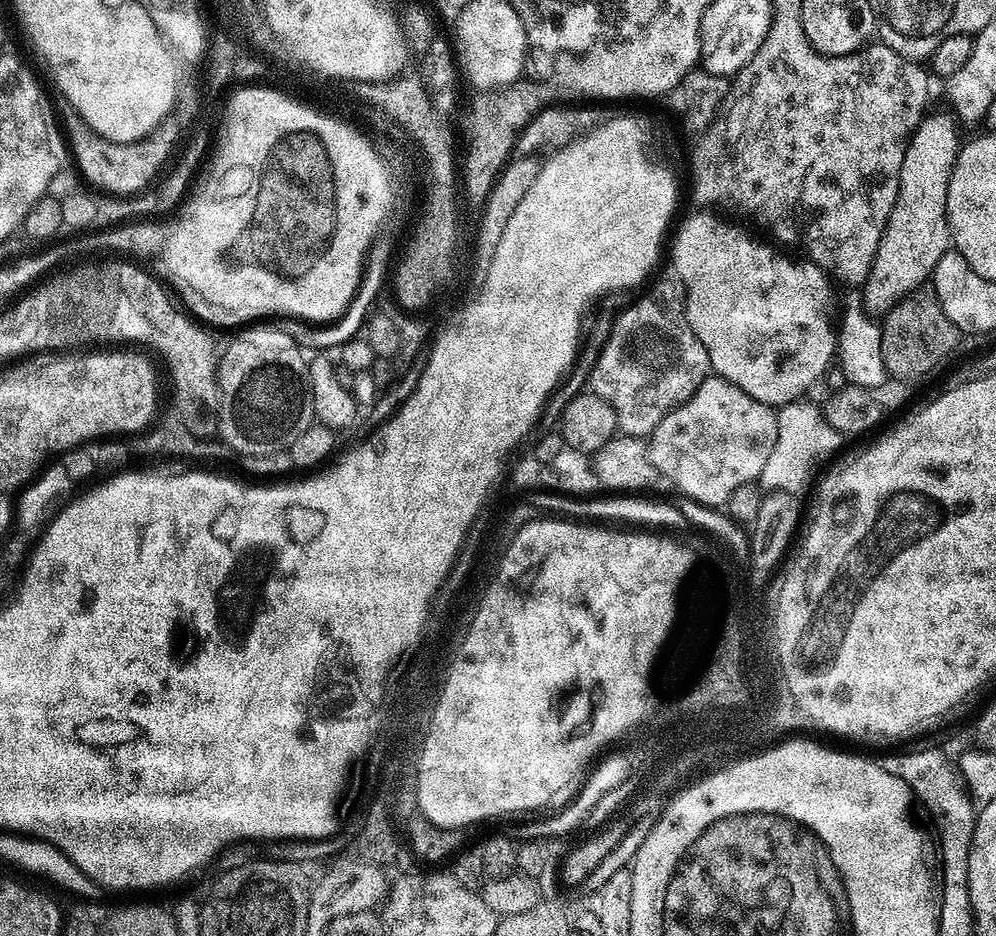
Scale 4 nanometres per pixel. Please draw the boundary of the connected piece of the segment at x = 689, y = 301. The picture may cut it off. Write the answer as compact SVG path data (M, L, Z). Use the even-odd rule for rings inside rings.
M696 210L700 212L696 212L693 216L688 216L684 221L680 224L680 229L676 232L676 237L672 240L672 264L676 267L675 275L680 279L684 284L684 306L688 314L688 321L690 322L690 326L694 330L694 334L698 334L698 338L702 342L702 346L706 346L706 350L708 351L708 357L710 358L710 362L712 363L711 371L715 373L717 376L721 376L723 380L728 380L734 386L738 386L741 388L746 394L750 394L750 398L754 398L758 402L762 402L763 404L767 404L769 406L783 406L785 404L794 404L797 403L801 398L807 397L804 396L808 391L811 390L812 387L815 386L816 383L820 380L820 375L823 374L824 371L828 368L828 363L834 360L834 357L837 355L837 329L834 327L834 320L832 324L832 316L828 311L832 308L832 284L833 281L830 279L827 272L824 269L819 268L817 264L812 263L811 260L807 258L801 258L801 260L792 261L790 257L783 256L782 253L779 252L781 249L779 247L771 248L768 244L763 244L760 240L755 240L754 237L751 236L748 232L743 232L742 229L739 228L736 224L731 224L728 220L723 220L720 216L711 216L711 211L708 210Z

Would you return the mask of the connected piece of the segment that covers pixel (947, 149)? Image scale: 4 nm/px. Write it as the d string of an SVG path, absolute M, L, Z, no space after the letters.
M925 115L908 142L906 158L902 158L898 198L894 202L892 213L884 227L882 242L874 254L870 274L862 286L864 309L873 317L887 316L888 311L903 296L909 296L915 288L921 287L931 277L934 266L938 266L938 258L942 258L942 254L946 254L950 250L946 194L950 186L950 174L956 161L956 155L960 153L962 147L962 140L956 137L957 121L951 115L948 116Z

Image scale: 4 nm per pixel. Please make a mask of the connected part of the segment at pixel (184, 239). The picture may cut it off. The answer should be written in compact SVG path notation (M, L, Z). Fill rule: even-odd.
M260 86L237 87L237 92L232 92L227 97L220 137L217 140L218 150L214 155L220 156L220 176L212 176L212 192L204 192L204 200L196 200L196 216L188 216L188 224L180 224L178 238L172 239L173 250L169 260L172 263L172 272L180 276L179 287L183 291L193 292L202 303L209 304L214 311L221 312L232 320L237 320L240 326L267 321L264 320L267 316L280 316L279 318L302 320L313 326L323 326L339 320L348 304L356 297L365 256L372 241L376 239L378 222L381 218L390 216L388 203L392 200L394 188L386 184L386 177L381 173L378 162L367 152L363 143L348 134L347 129L332 125L332 120L326 120L317 108L307 103L299 104L284 92L256 87Z

